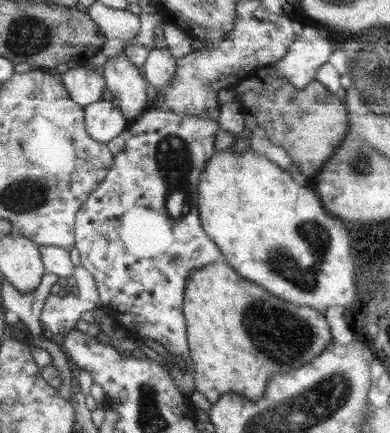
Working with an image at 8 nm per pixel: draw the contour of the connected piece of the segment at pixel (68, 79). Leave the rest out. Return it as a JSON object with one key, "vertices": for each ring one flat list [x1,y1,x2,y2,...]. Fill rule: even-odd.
{"vertices":[[77,67,67,70,61,77,69,95,83,107,101,101,101,95,105,91,106,79,101,69,96,67]]}

